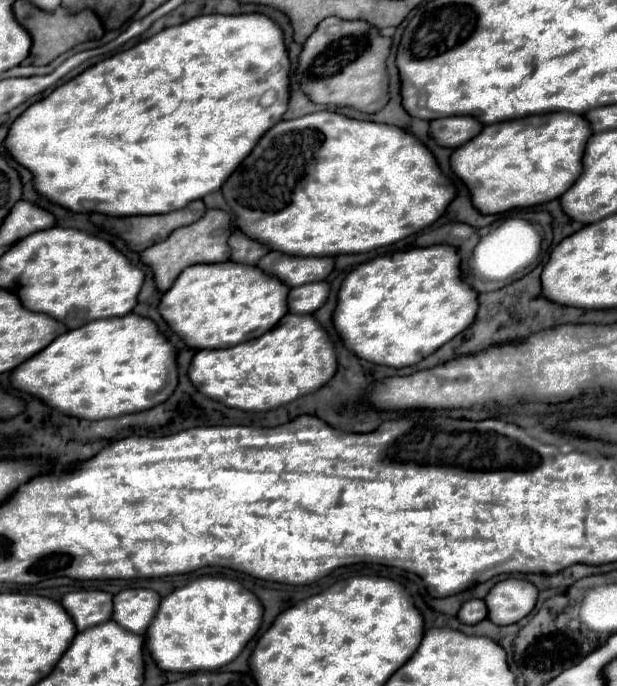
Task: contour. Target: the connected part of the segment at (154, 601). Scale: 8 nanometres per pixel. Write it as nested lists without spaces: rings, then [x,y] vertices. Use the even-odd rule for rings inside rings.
[[[145,587],[123,589],[115,595],[113,621],[117,621],[121,627],[129,631],[143,635],[151,625],[151,619],[155,617],[159,603],[161,603],[161,595],[153,589],[145,589]]]

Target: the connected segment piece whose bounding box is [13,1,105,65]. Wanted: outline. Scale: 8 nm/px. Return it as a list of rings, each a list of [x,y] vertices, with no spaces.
[[[15,1],[13,15],[15,15],[17,23],[31,35],[31,41],[33,41],[31,53],[21,65],[49,65],[61,53],[65,53],[65,51],[73,49],[75,45],[85,43],[89,39],[101,39],[105,33],[101,21],[97,19],[97,15],[93,11],[83,11],[81,15],[69,15],[63,11],[63,7],[59,7],[59,11],[53,11],[51,15],[47,15],[43,11],[35,11],[35,7],[31,7],[31,3]]]

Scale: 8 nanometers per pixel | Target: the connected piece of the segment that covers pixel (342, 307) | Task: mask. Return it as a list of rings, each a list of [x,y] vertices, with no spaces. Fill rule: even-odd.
[[[433,245],[357,265],[343,279],[333,323],[355,355],[401,369],[415,365],[467,329],[477,311],[479,293],[463,279],[459,251],[451,245]]]

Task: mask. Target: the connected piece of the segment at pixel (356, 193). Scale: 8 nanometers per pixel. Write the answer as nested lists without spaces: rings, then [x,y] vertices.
[[[315,111],[299,119],[279,121],[271,127],[231,179],[227,179],[223,195],[237,215],[237,227],[251,239],[281,253],[325,257],[367,253],[423,231],[447,211],[457,189],[443,175],[431,149],[413,133],[395,125]]]

